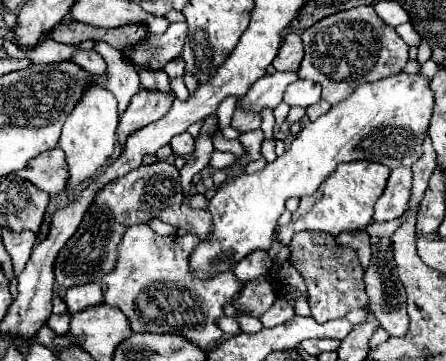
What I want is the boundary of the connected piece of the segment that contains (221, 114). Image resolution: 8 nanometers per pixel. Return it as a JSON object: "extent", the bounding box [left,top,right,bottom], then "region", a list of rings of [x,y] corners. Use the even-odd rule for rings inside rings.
{"extent":[216,97,239,129],"region":[[[226,97],[221,102],[216,112],[220,129],[224,129],[231,125],[232,117],[238,102],[239,98],[237,99],[236,97]]]}

